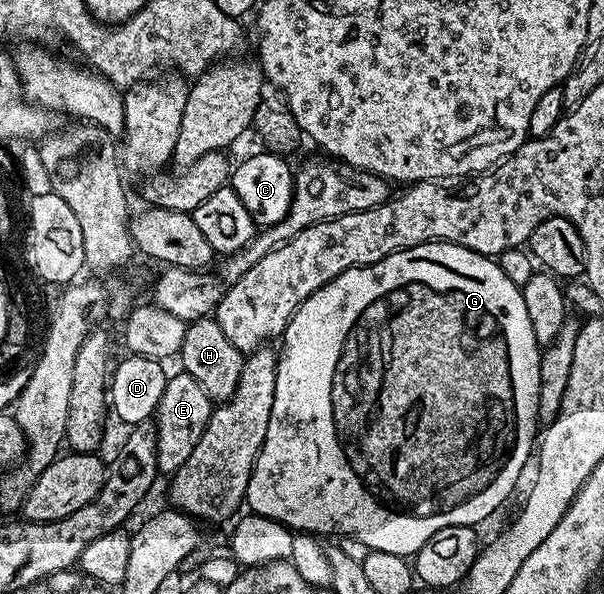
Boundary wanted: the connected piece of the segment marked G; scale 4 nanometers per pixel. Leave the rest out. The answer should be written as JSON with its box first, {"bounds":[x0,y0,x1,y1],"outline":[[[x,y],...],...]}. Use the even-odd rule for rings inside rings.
{"bounds":[245,242,542,556],"outline":[[[425,242],[389,254],[371,266],[354,266],[312,292],[300,304],[280,335],[281,342],[272,416],[246,489],[245,505],[249,513],[281,522],[294,532],[355,538],[368,544],[370,551],[413,556],[440,528],[477,527],[493,510],[501,508],[510,493],[515,493],[520,472],[536,446],[534,426],[538,422],[542,355],[520,287],[504,276],[493,257],[451,242]]]}

